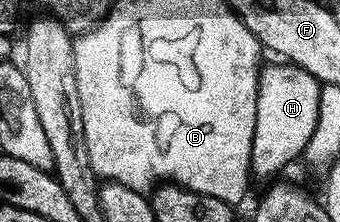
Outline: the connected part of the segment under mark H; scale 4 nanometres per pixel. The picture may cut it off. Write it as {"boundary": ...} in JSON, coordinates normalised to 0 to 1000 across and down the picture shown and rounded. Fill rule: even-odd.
{"boundary":[[[803,275],[794,293],[771,297],[756,347],[756,505],[750,509],[750,617],[738,653],[738,770],[747,793],[791,806],[815,788],[859,716],[882,721],[897,694],[903,635],[915,635],[915,599],[926,599],[926,563],[938,527],[938,437],[947,378],[932,369],[915,329],[859,284]]]}

